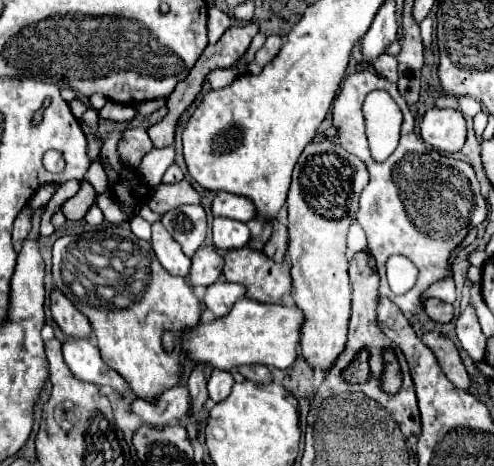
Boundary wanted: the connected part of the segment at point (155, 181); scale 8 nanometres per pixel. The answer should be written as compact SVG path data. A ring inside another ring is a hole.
M174 144L170 147L163 149L151 149L141 165L137 167L137 173L141 177L141 181L149 187L149 189L155 189L159 183L161 183L161 177L165 173L165 169L174 163L175 158L175 146Z

